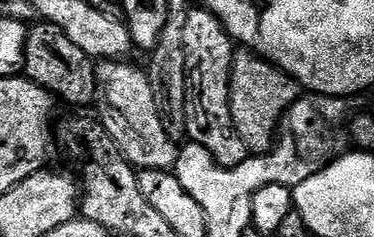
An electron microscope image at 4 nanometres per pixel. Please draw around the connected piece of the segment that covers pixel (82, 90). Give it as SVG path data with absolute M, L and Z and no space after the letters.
M38 21L33 26L29 28L26 36L25 78L39 83L51 96L59 100L62 98L64 102L71 103L74 107L86 107L93 99L95 102L99 94L95 60L91 59L88 53L84 53L80 45L68 41L68 37L56 25Z

